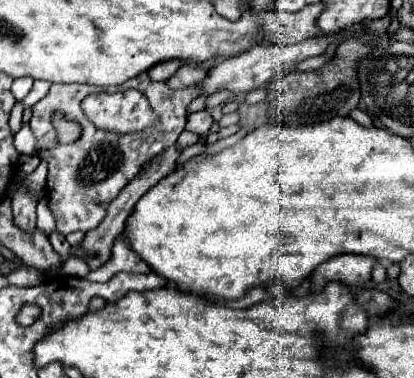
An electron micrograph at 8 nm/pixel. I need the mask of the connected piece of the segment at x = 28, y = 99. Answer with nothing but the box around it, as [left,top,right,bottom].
[21,80,51,108]

